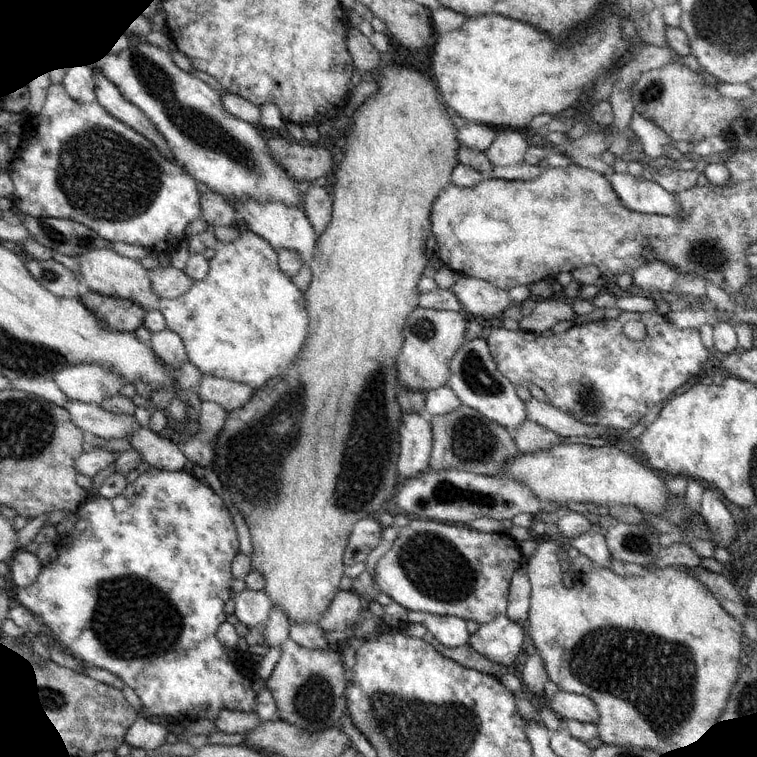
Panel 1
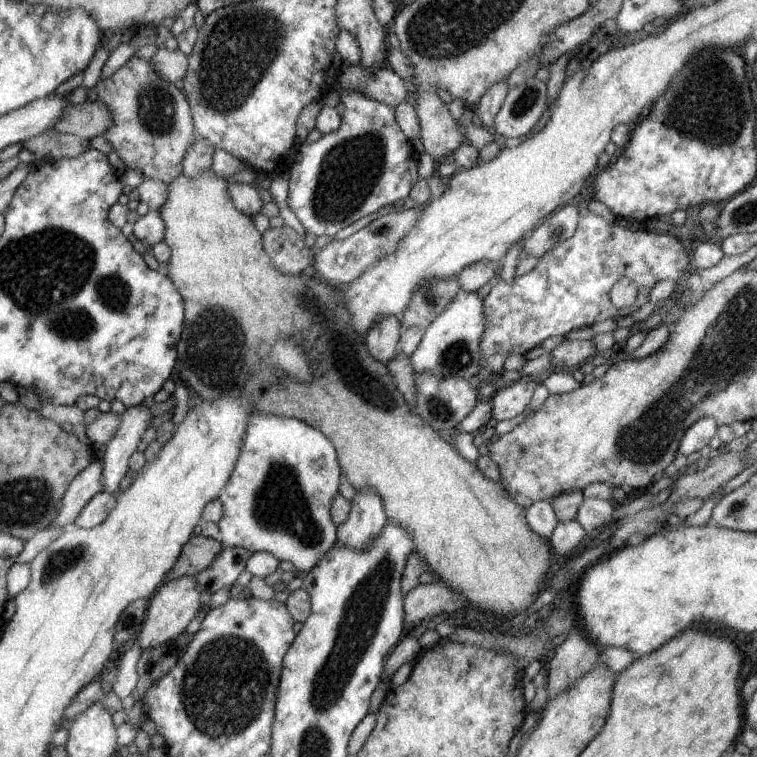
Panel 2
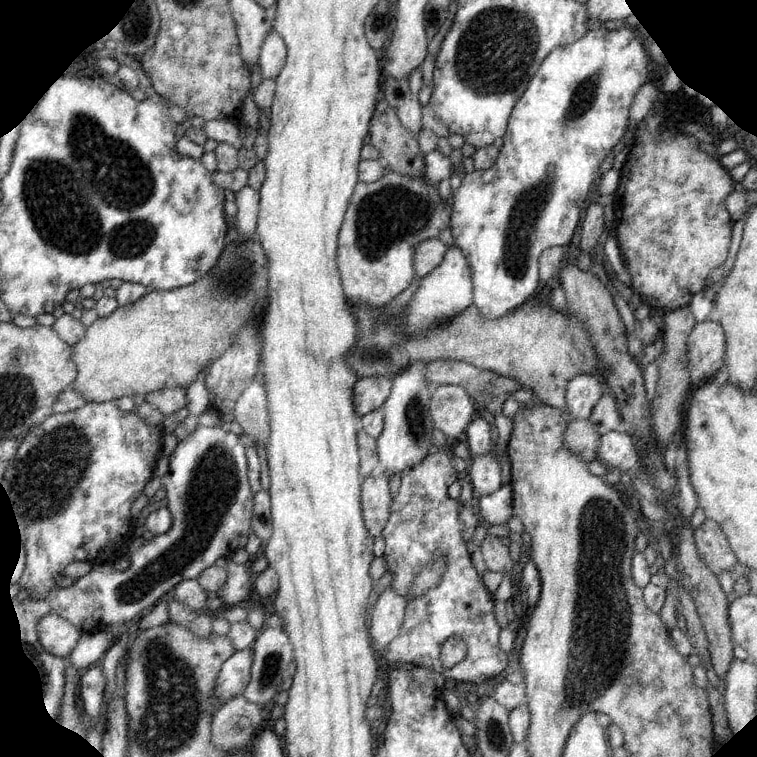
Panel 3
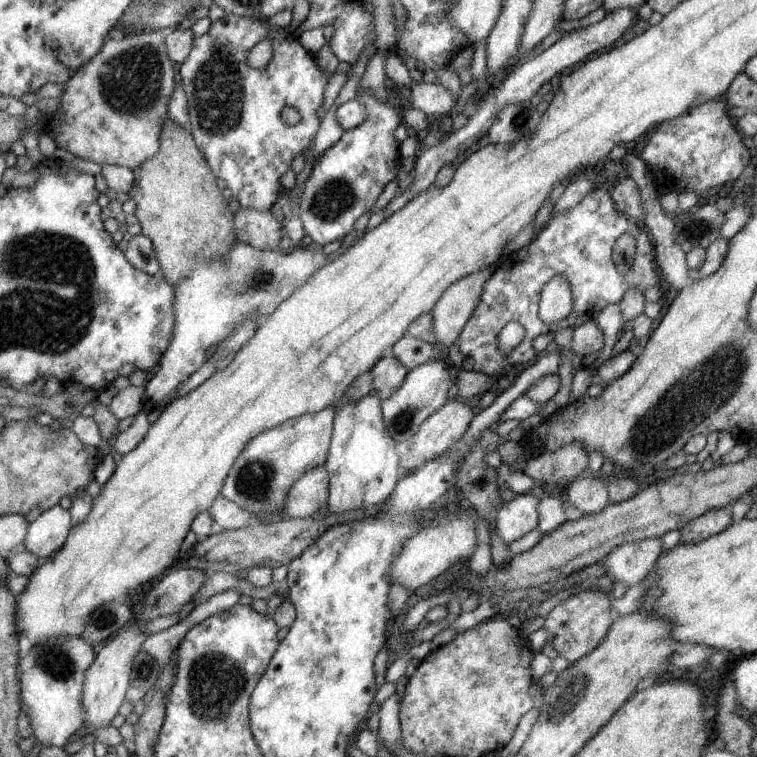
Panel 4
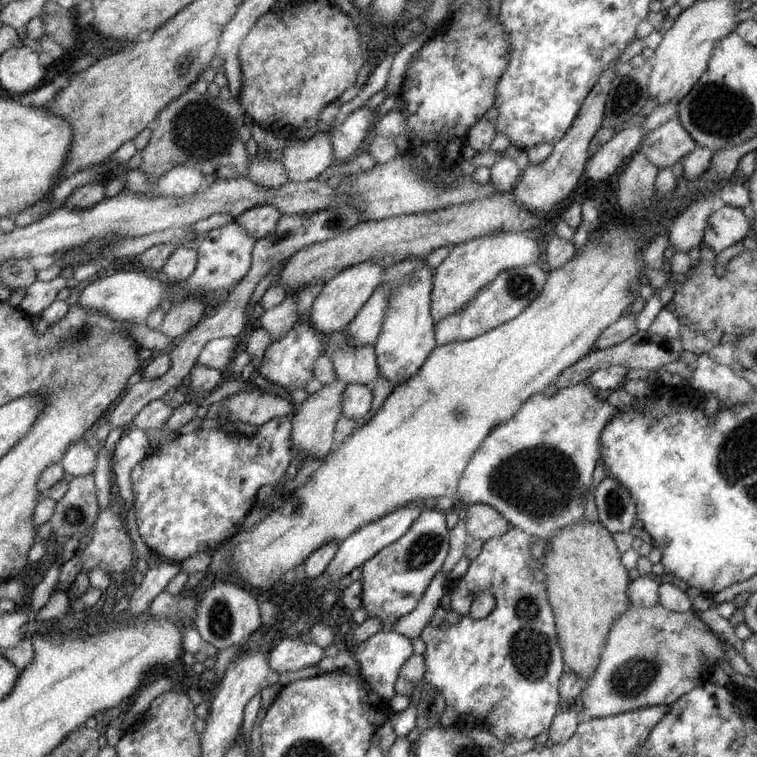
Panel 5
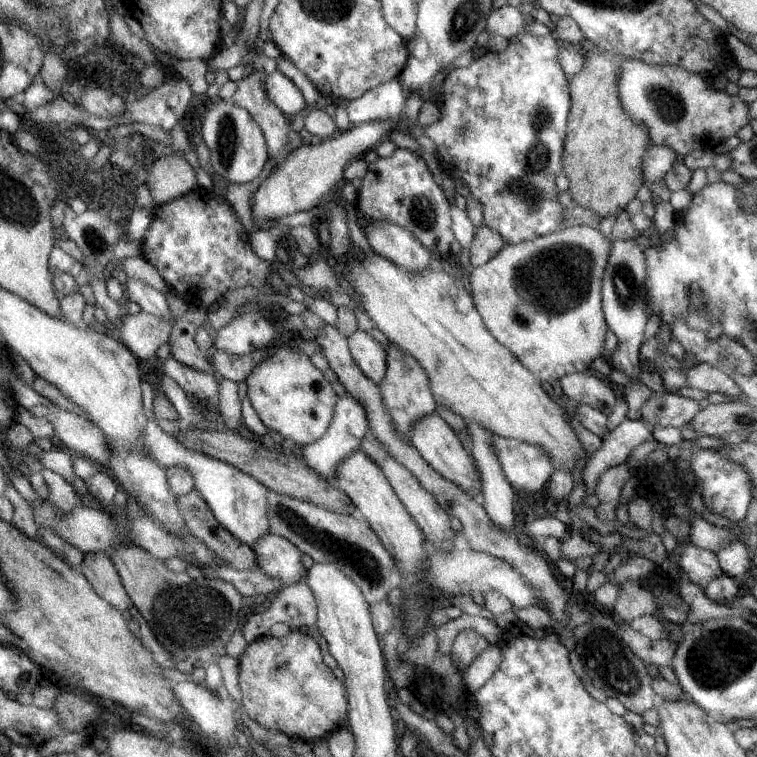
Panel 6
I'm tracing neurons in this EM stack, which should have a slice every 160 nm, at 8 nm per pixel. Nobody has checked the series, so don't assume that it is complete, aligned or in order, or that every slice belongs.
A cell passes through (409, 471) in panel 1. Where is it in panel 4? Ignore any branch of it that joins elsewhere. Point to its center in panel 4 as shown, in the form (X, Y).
(388, 375)

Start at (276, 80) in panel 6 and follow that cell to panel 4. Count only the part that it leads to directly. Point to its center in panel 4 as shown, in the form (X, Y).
(431, 98)

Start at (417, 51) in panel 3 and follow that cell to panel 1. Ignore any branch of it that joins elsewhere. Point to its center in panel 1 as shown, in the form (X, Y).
(106, 272)

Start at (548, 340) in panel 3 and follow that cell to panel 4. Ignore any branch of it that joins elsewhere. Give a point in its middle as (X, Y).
(364, 466)

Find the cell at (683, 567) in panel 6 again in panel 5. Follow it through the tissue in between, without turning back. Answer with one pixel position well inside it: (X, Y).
(685, 230)

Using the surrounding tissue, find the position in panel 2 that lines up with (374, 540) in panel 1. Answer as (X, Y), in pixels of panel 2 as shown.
(301, 237)

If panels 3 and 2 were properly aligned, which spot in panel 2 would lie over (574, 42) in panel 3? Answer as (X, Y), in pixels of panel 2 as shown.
(264, 751)

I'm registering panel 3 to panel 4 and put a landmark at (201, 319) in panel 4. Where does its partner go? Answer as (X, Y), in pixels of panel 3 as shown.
(214, 288)

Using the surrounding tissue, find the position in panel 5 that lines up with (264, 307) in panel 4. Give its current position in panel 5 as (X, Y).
(491, 454)

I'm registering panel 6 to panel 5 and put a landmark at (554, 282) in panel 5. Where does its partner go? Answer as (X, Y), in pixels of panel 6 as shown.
(550, 481)

